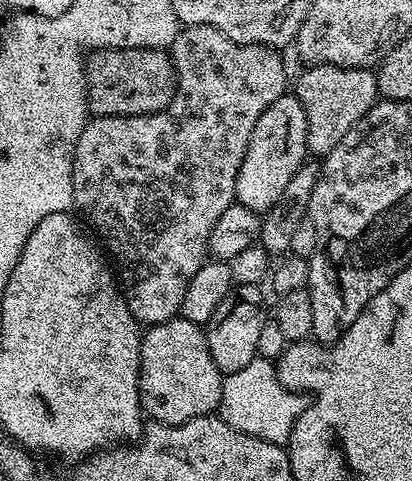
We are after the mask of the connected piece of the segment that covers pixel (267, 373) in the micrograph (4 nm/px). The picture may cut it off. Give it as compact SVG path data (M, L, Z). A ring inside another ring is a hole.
M257 358L250 362L250 366L242 366L242 370L224 376L218 415L230 426L234 426L234 430L242 430L266 442L284 446L294 430L294 422L298 422L308 405L305 393L293 392L291 388L282 386L276 376L273 361Z

